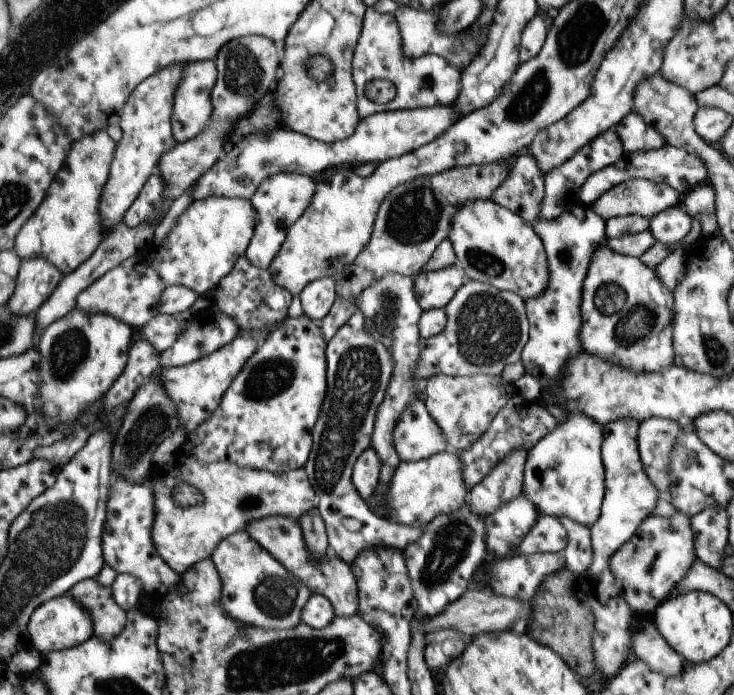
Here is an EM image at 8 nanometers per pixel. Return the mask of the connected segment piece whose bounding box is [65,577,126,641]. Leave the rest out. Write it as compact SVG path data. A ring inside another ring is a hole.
M96 578L79 580L65 596L73 598L91 620L93 636L99 640L113 640L125 626L125 611L115 604L109 586L101 586Z

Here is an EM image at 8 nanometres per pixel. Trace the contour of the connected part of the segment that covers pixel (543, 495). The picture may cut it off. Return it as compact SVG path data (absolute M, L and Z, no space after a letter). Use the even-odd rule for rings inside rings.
M565 409L565 411L569 411L565 420L557 423L551 432L547 432L539 442L528 448L527 458L523 464L521 494L526 494L527 500L533 502L533 508L538 515L551 515L555 518L565 516L581 526L590 528L599 516L604 495L604 474L600 455L603 428L585 414L579 414L578 409Z

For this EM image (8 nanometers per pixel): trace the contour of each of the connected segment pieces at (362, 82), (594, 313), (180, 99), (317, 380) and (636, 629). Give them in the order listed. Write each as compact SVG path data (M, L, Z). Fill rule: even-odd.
M372 6L366 7L364 12L350 73L356 92L357 116L360 119L383 111L449 107L459 94L460 71L431 53L411 59L403 56L399 28L393 13L379 14Z
M601 242L589 258L583 278L579 304L581 350L633 372L665 370L673 365L672 306L672 292L661 284L653 270L638 258L613 252Z
M212 59L187 62L181 70L181 78L173 92L173 108L171 112L171 136L176 143L195 138L210 120L212 104L210 90L216 80L216 66Z
M305 314L292 318L285 317L283 322L273 327L261 340L258 348L243 364L243 368L223 393L219 406L213 410L209 420L199 424L193 432L186 433L185 440L191 440L193 444L189 455L203 464L227 461L240 467L274 473L303 469L311 450L311 431L317 422L319 407L325 398L327 388L325 347L326 341L321 334L319 322L309 320Z
M648 617L637 618L631 626L632 657L649 666L649 670L675 678L683 672L681 655L678 655L659 634Z

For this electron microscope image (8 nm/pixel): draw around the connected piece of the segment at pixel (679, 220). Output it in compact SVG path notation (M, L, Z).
M675 204L653 215L649 219L648 231L653 235L655 242L673 244L689 232L691 219L681 205Z

